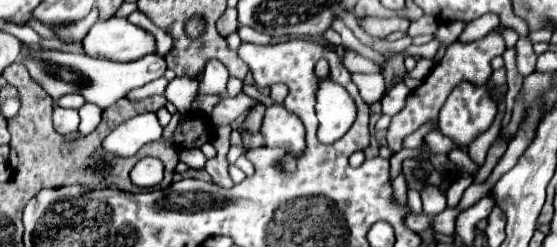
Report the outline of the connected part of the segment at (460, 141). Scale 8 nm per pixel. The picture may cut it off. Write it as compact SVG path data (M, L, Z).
M500 68L500 70L494 70L492 76L490 76L490 82L488 84L482 84L482 86L476 86L476 84L470 84L468 80L458 84L454 88L454 92L450 92L448 100L444 102L440 114L438 114L438 130L448 136L450 140L454 140L456 146L460 146L462 150L468 150L468 146L482 134L486 132L496 114L498 114L498 104L496 100L492 98L492 88L496 86L502 86L506 84L506 70Z

